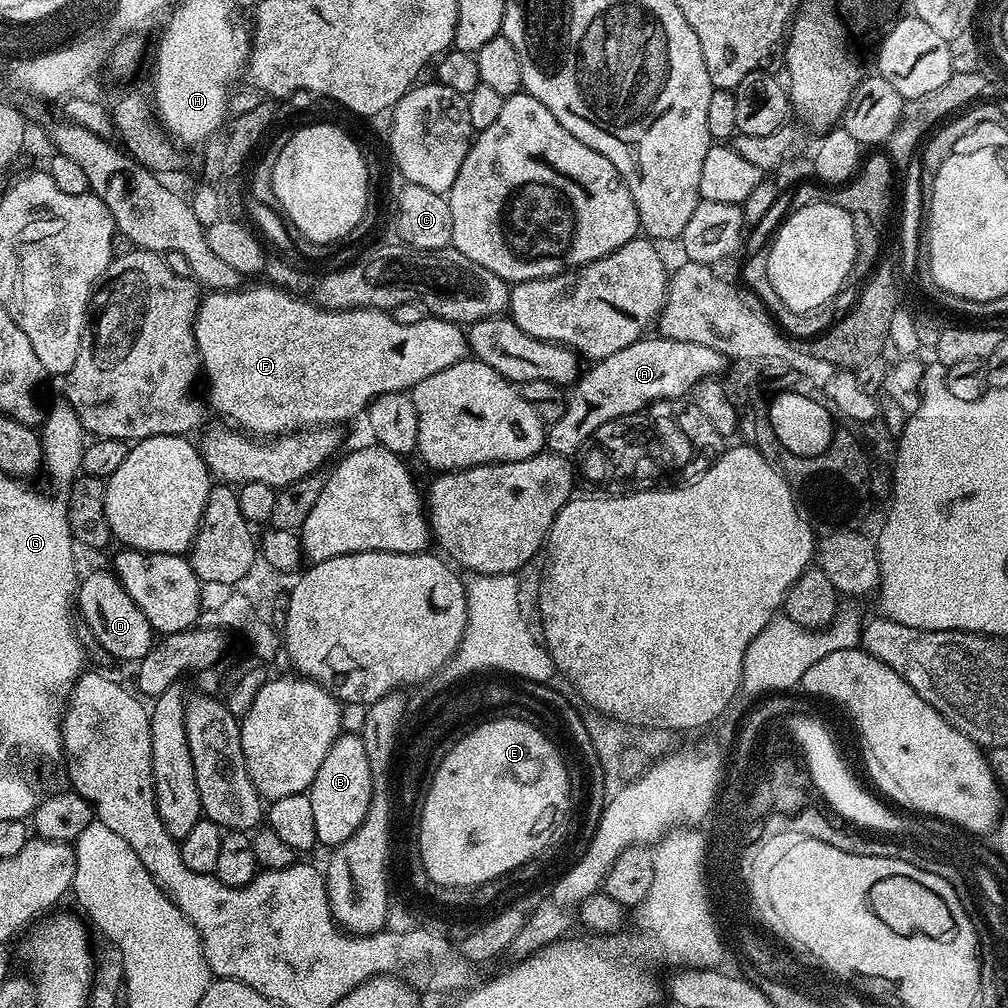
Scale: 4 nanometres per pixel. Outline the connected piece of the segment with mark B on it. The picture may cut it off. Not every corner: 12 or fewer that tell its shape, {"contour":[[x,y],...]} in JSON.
{"contour":[[359,735],[337,736],[307,795],[321,845],[362,826],[372,797]]}

